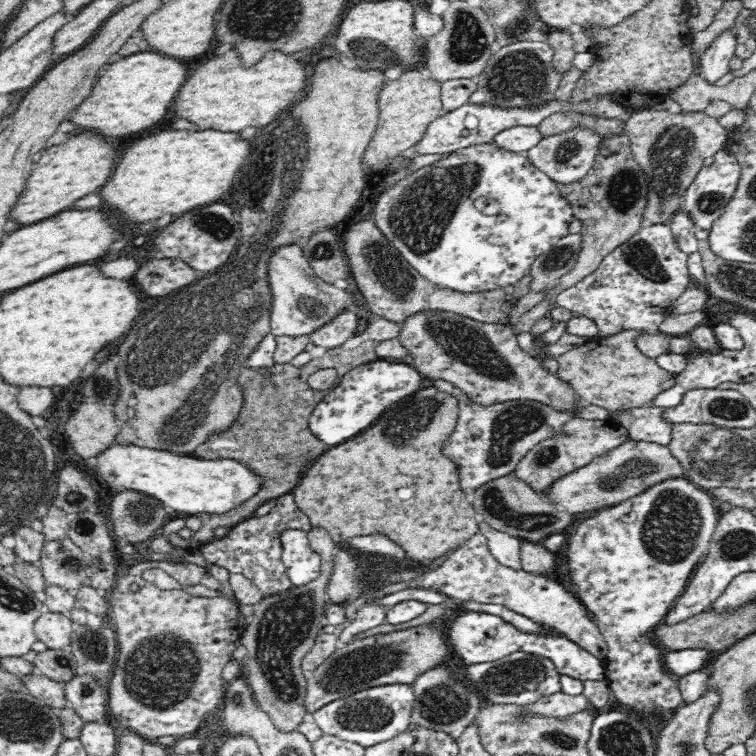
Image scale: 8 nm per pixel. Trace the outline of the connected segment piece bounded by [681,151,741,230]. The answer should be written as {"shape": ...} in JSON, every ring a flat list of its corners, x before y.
{"shape":[[718,151,714,155,714,162,710,166,703,166,692,184,682,196,681,211,692,219,697,229,710,230,714,221,720,216,722,210,732,198,737,189,741,168,734,154,727,151]]}

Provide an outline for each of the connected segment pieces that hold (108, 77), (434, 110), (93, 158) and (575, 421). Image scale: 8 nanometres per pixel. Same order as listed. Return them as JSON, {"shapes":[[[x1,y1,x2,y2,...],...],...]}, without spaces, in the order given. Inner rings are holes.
{"shapes":[[[139,52,122,58,114,58,106,66,104,76,99,76,99,78,92,94,82,101,78,110,73,111,76,114,69,116,68,118,72,118,72,120,68,121,72,121,76,126,82,126,82,128,96,130,104,136,124,136,124,134,138,132,142,128,150,128,152,124,156,124,158,120,164,118,164,114,170,110,170,106,174,102,174,96,178,94,178,90,182,88,182,84,188,78,188,66,182,60,162,53]],[[419,67,403,71,396,80,388,81,379,92,379,119,375,133,365,150,363,161,374,171,388,168,390,160,398,158,404,150,418,144,429,124,438,118,443,108,441,101,441,83,431,78,424,80]],[[90,130,76,132,67,142,44,149,34,162,32,174,26,180,20,198,16,200,14,208,10,208,12,209,10,218,24,226,60,214,82,196,102,188,112,176,116,158,118,158,118,148,104,136]],[[610,416,606,420,588,420,572,417,561,431,545,441,539,442,516,466,513,471,516,477,526,482,542,497,545,490,561,476,586,466,593,458,620,446,629,440,627,430]]]}

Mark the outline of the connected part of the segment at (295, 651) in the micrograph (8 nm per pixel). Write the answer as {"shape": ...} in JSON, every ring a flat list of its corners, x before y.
{"shape":[[313,527,307,534,310,548,321,556,321,573,318,578,307,585,293,586,290,590,265,596,254,606,254,613,249,618,249,625,244,628,239,638,239,643,245,646,247,650,247,659,245,660,246,675,244,678,254,693,254,699,256,699,258,707,269,715,275,728,278,728,281,732,297,731,307,713,306,707,304,707,307,672,302,670,301,664,304,656,314,646,314,642,316,642,317,636,322,632,322,628,328,624,328,619,324,617,324,610,331,603,327,593,327,584,333,569,334,555,340,547,340,544,332,538,328,530]]}

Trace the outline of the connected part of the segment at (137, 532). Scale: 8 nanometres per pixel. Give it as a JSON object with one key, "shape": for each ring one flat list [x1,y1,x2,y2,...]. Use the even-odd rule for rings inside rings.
{"shape":[[122,489,112,498,110,516,117,538,133,544,152,540,162,530,168,508,156,497]]}

